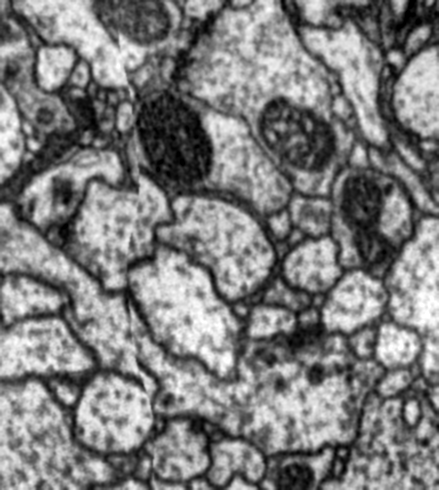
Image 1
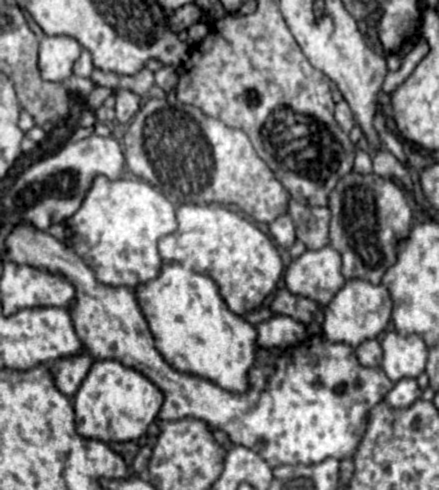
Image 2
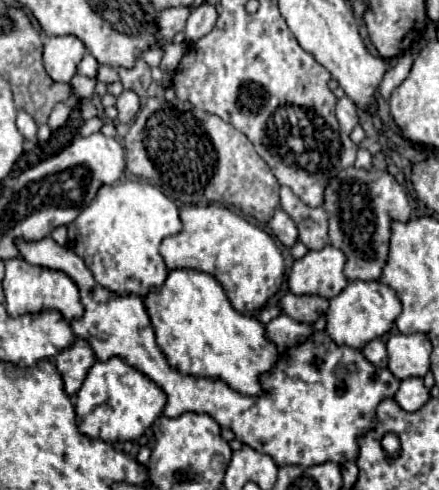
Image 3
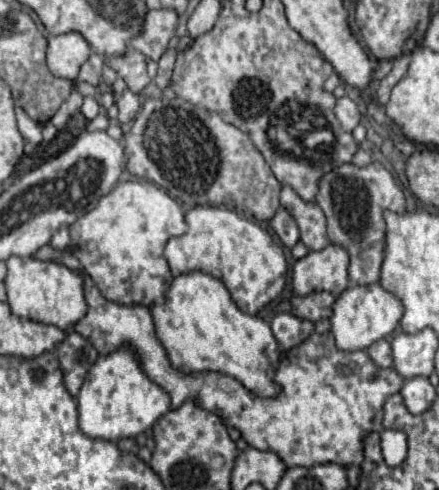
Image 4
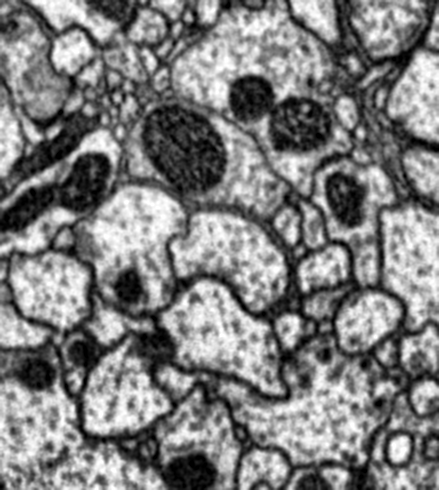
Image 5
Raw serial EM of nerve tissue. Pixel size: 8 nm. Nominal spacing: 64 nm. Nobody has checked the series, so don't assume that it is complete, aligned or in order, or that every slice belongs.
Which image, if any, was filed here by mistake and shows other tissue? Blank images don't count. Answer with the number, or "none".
none

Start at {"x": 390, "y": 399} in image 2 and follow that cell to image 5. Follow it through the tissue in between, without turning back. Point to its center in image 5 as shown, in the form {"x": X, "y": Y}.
{"x": 427, "y": 395}

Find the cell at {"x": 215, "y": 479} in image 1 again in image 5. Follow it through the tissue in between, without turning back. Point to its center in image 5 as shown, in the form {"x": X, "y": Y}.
{"x": 259, "y": 465}

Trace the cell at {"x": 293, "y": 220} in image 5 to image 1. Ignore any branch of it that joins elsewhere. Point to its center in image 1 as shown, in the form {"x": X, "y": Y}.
{"x": 281, "y": 226}

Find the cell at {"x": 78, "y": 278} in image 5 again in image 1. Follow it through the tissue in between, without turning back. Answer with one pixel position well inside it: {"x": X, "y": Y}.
{"x": 20, "y": 296}

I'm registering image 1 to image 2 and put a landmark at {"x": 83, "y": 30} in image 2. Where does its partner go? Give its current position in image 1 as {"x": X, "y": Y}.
{"x": 84, "y": 40}

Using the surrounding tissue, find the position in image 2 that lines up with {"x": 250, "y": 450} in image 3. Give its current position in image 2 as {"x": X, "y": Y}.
{"x": 250, "y": 450}

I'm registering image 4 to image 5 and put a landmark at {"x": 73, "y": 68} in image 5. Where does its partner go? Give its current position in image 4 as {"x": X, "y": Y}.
{"x": 73, "y": 68}

